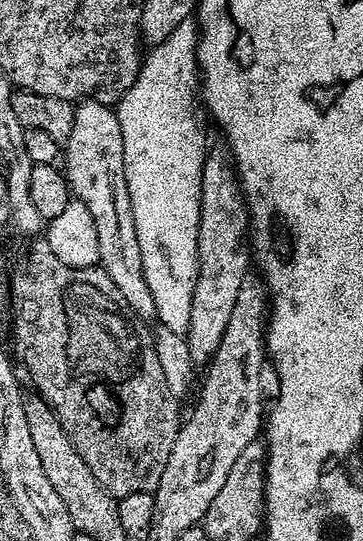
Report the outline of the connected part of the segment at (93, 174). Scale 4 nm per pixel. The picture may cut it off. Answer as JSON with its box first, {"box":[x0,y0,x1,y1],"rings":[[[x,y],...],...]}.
{"box":[63,99,156,323],"rings":[[[81,99],[75,105],[75,123],[71,123],[71,135],[63,142],[63,172],[69,181],[72,196],[83,202],[87,211],[91,211],[91,219],[95,219],[95,233],[99,235],[99,265],[107,275],[111,275],[111,283],[123,291],[123,299],[142,321],[149,323],[156,318],[155,298],[151,295],[151,287],[147,287],[147,279],[143,275],[143,255],[139,252],[139,239],[135,235],[135,219],[131,215],[131,195],[127,191],[127,179],[123,167],[123,131],[119,127],[117,110],[113,105],[105,105],[101,101]]]}

